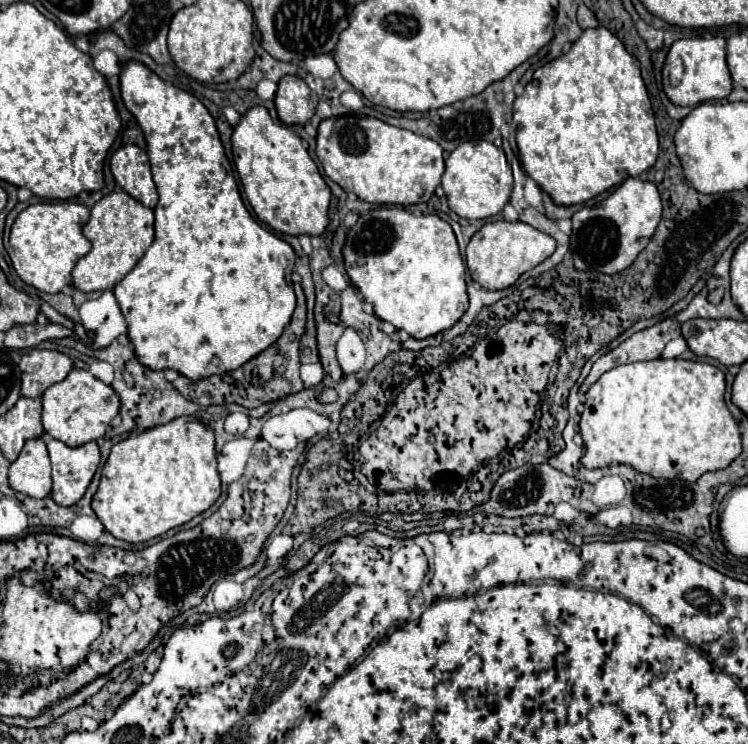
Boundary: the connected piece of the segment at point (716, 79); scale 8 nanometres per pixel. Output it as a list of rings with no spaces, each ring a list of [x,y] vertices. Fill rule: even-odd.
[[[712,37],[712,39],[678,39],[670,47],[664,69],[662,69],[662,87],[666,97],[674,105],[698,105],[704,101],[718,101],[730,95],[732,91],[732,77],[726,67],[726,39]]]

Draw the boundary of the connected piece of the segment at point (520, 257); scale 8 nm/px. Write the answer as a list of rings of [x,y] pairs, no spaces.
[[[490,221],[470,239],[466,247],[466,265],[468,265],[470,277],[476,283],[480,283],[484,289],[498,291],[498,289],[508,289],[510,285],[514,285],[524,271],[548,259],[554,253],[554,249],[556,249],[556,241],[550,235],[522,221],[516,221],[516,223]]]

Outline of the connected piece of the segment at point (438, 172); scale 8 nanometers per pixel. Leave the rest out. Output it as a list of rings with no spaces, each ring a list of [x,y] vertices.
[[[342,115],[324,119],[316,141],[316,155],[326,175],[344,191],[352,191],[368,203],[424,203],[434,195],[444,173],[442,147],[436,141],[374,117]]]

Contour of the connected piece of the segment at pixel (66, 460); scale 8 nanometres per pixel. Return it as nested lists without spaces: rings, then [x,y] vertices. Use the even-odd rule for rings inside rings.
[[[50,439],[48,453],[52,459],[52,493],[50,497],[62,505],[70,507],[82,499],[88,489],[98,463],[100,449],[96,441],[84,443],[80,447],[68,447],[62,441]]]

